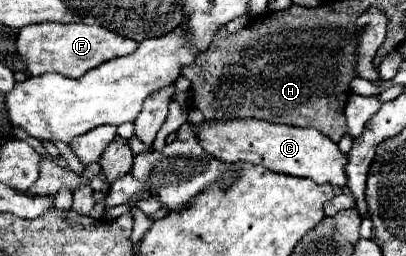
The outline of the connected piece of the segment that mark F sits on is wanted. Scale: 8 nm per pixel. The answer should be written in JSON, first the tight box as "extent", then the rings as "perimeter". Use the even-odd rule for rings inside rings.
{"extent":[16,21,138,79],"perimeter":[[[50,21],[20,29],[16,45],[32,75],[44,75],[48,71],[54,71],[74,79],[82,77],[86,71],[102,65],[104,61],[130,55],[138,47],[136,41],[122,37],[114,31],[108,31],[100,25],[62,25],[62,23],[50,23]]]}

